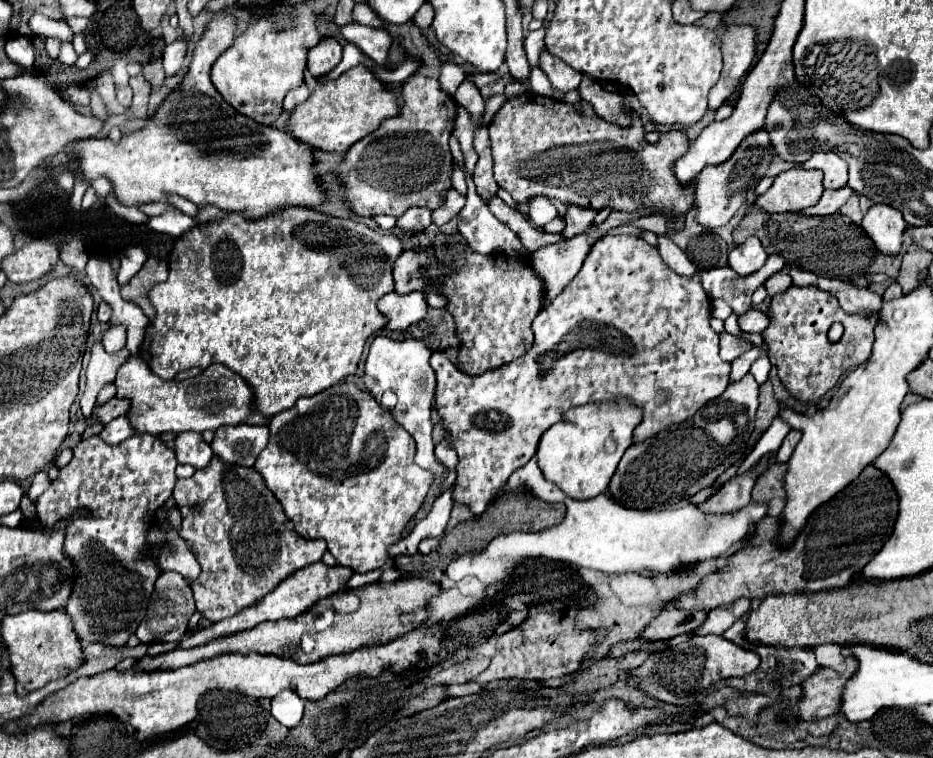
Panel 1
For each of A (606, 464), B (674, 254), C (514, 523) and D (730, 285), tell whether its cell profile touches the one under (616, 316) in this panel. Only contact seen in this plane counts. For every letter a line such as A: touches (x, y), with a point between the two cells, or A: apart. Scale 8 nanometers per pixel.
A: touches (596, 403)
B: touches (669, 266)
C: touches (488, 505)
D: touches (703, 286)

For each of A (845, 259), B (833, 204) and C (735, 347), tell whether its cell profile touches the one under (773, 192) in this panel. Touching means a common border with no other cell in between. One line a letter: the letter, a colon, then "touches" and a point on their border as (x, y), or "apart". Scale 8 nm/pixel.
A: touches (763, 210)
B: touches (815, 204)
C: apart

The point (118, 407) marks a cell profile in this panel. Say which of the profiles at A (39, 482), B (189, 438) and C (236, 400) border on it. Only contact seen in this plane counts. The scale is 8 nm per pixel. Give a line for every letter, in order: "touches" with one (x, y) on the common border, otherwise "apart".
A: apart
B: apart
C: touches (128, 398)

